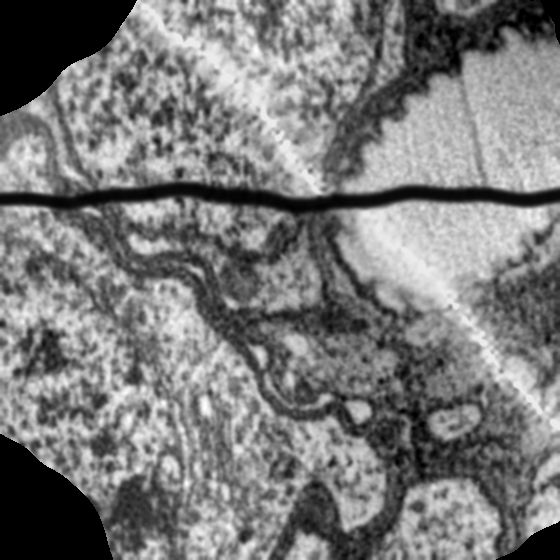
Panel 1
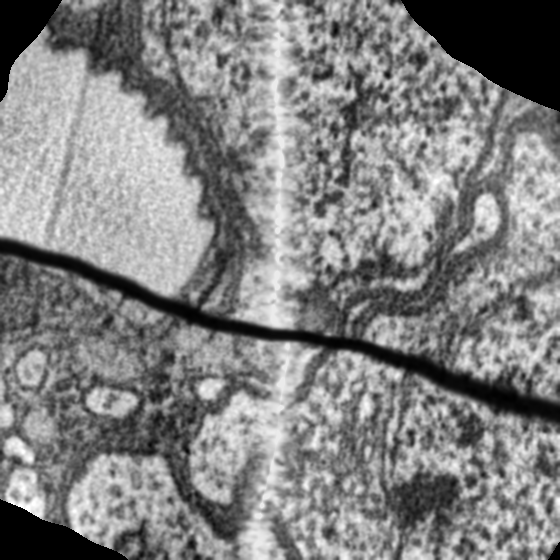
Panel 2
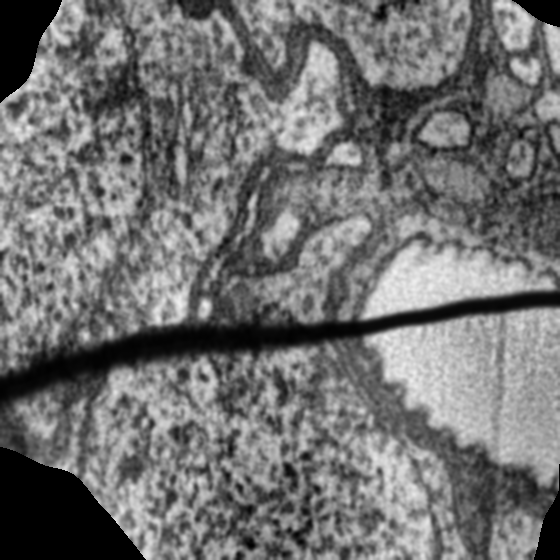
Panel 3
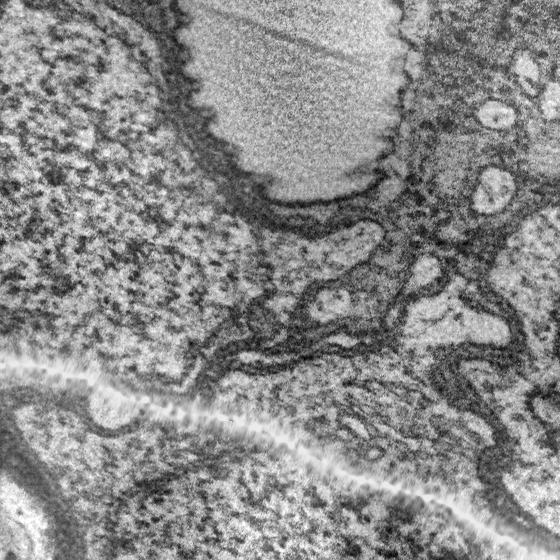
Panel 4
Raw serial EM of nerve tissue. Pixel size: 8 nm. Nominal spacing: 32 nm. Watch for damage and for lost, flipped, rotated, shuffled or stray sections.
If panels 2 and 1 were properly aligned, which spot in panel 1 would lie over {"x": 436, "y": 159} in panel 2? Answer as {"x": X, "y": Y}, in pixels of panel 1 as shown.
{"x": 123, "y": 164}

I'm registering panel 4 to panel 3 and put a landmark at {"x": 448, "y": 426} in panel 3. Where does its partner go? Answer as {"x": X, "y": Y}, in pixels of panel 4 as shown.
{"x": 192, "y": 53}

